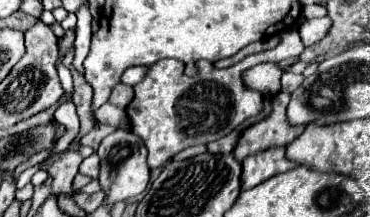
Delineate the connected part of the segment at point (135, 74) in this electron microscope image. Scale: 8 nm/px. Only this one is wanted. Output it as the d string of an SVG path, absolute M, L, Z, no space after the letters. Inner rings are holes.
M128 67L128 69L122 73L120 83L132 87L132 85L136 85L136 83L142 81L142 75L146 75L146 67Z

